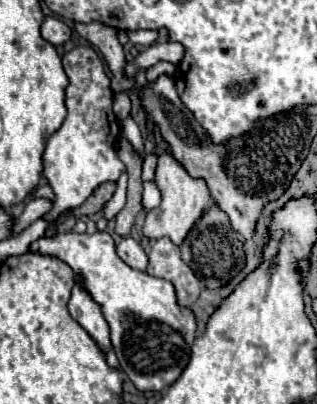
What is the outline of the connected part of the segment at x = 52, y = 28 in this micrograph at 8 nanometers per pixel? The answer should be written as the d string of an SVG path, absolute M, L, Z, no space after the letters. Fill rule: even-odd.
M50 16L42 22L42 38L54 46L64 44L70 38L70 28L60 18Z

